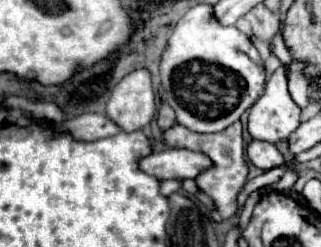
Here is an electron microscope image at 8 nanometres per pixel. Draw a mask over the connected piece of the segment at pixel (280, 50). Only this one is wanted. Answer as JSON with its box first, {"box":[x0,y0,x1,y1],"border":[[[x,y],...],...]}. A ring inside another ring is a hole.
{"box":[273,34,291,74],"border":[[[277,34],[275,42],[273,42],[273,50],[275,50],[277,58],[283,62],[283,66],[285,66],[285,74],[289,74],[289,70],[291,70],[291,56],[289,56],[289,52],[287,52],[287,46],[285,46],[281,34]]]}

